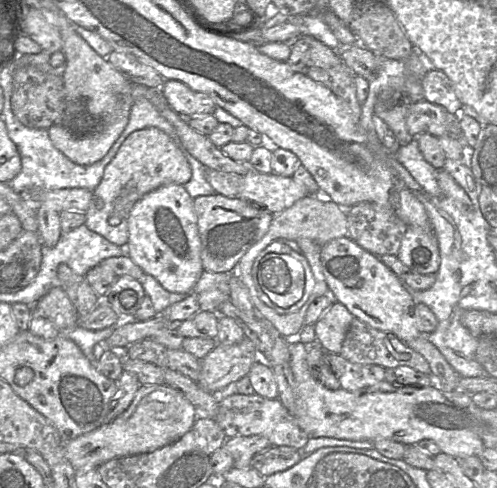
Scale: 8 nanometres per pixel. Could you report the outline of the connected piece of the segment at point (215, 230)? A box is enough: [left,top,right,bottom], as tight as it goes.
[193,193,273,272]

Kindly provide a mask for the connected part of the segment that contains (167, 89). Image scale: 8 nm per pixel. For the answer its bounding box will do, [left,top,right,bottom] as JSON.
[160,80,216,118]

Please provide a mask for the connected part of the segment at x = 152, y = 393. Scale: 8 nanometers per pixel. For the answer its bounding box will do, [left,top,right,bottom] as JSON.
[63,384,198,470]

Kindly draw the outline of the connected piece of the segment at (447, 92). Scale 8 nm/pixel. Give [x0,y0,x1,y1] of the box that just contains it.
[422,69,463,115]

